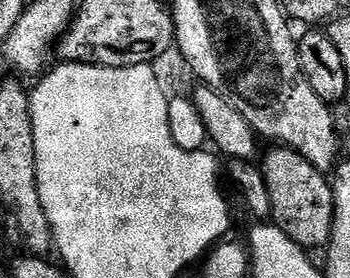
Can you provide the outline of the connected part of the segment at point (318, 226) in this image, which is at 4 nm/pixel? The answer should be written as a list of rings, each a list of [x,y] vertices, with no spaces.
[[[270,147],[264,157],[265,153],[260,168],[268,183],[268,204],[273,224],[307,251],[321,245],[322,248],[329,246],[334,218],[334,186],[327,174],[289,147]]]

